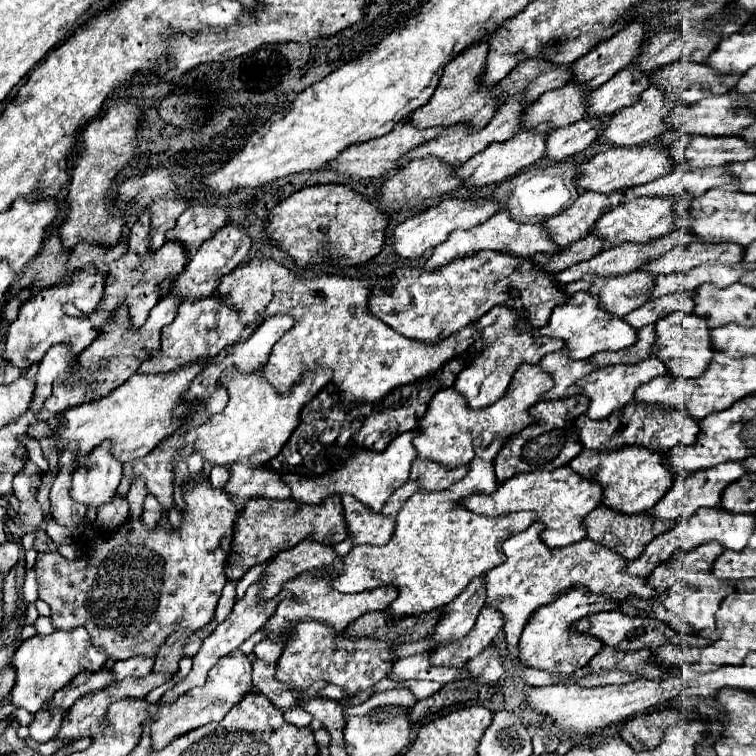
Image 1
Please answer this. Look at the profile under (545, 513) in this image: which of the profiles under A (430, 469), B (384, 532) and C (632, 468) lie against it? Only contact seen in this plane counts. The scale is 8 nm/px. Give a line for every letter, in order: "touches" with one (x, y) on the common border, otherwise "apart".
A: apart
B: apart
C: touches (589, 478)

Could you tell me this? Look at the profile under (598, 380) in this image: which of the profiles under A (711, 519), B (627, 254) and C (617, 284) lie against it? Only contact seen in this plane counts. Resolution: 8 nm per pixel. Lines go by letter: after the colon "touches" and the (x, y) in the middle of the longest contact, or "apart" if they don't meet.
A: apart
B: apart
C: apart

